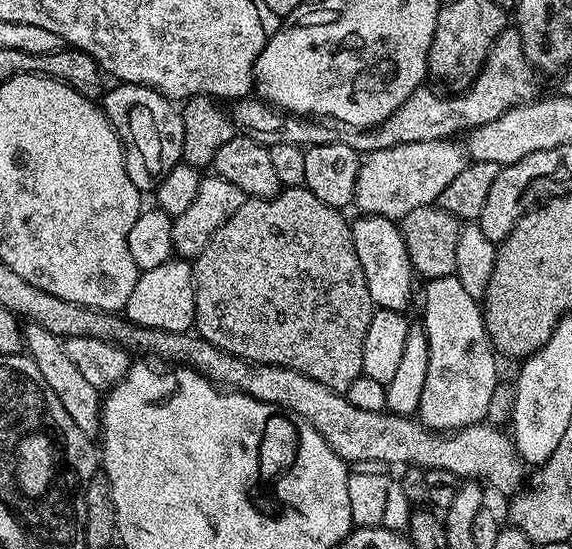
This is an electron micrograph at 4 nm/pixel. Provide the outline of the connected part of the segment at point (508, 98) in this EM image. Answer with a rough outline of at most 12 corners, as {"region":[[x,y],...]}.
{"region":[[517,29],[461,96],[419,88],[379,126],[347,129],[234,102],[235,131],[263,144],[346,142],[359,152],[451,139],[535,101]]}

